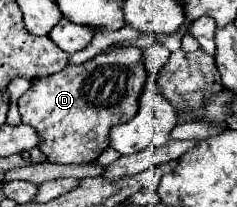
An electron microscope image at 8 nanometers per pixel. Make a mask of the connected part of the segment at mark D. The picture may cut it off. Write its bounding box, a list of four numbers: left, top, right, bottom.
[18,47,146,165]

